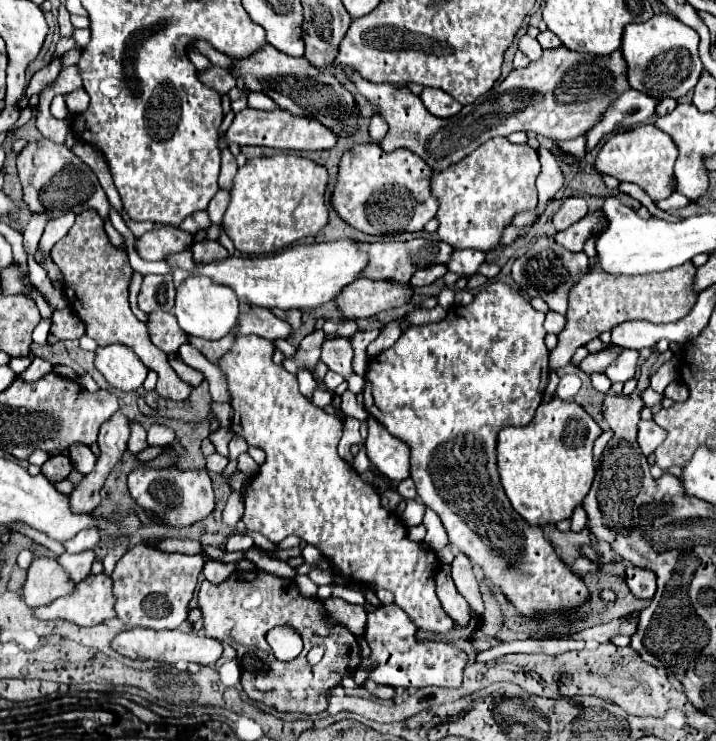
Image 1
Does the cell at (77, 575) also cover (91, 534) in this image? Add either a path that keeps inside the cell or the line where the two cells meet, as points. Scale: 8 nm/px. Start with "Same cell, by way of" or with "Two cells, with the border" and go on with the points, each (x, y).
Two cells, with the border (66, 552), (73, 554), (76, 552), (86, 551), (87, 549), (95, 550)

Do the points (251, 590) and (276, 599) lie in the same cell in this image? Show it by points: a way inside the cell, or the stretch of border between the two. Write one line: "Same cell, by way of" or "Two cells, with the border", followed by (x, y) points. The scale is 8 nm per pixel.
Same cell, by way of (266, 587)

